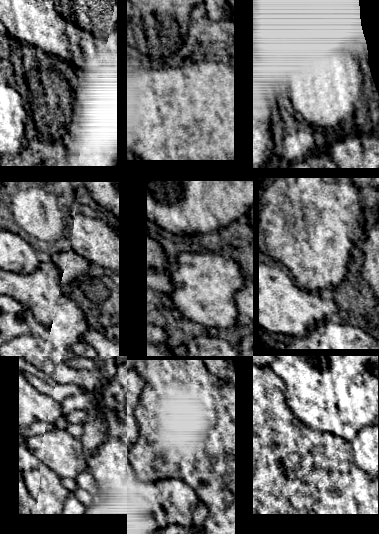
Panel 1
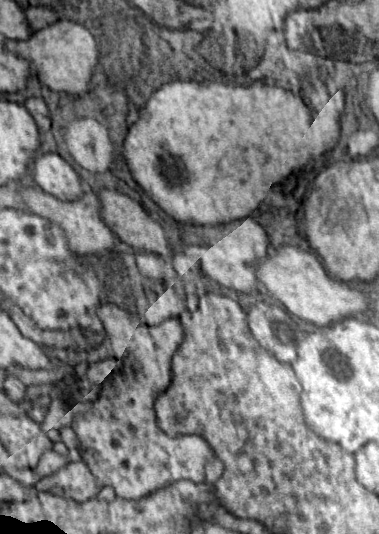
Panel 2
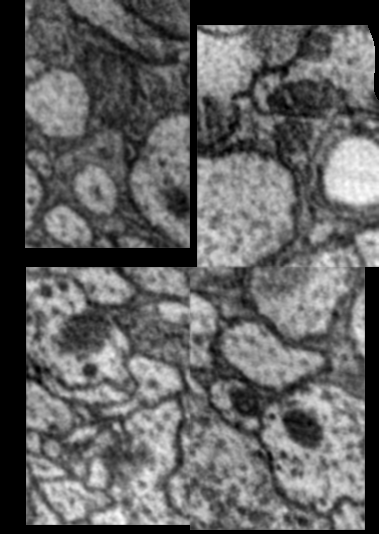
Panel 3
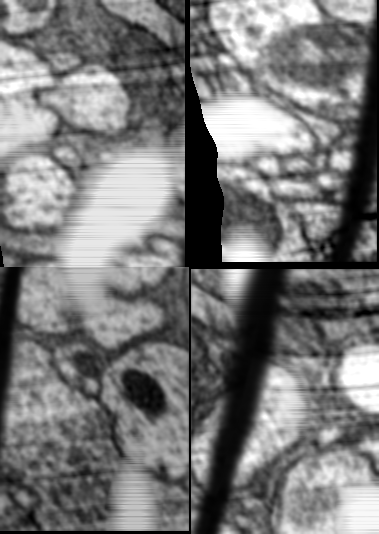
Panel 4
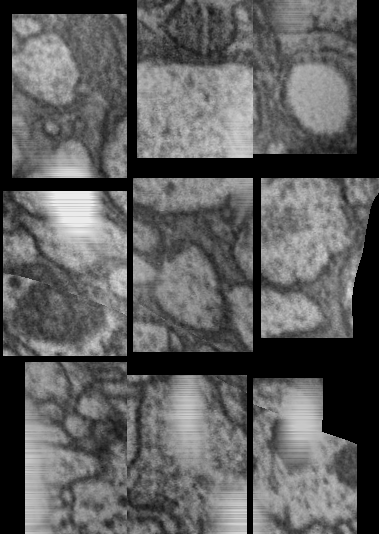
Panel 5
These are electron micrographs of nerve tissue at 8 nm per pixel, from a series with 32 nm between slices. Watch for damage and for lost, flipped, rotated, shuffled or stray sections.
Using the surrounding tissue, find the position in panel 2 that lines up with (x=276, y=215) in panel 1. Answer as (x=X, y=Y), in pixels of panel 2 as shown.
(x=323, y=202)

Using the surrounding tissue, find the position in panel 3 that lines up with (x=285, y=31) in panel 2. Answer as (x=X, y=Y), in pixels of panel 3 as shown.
(x=256, y=95)

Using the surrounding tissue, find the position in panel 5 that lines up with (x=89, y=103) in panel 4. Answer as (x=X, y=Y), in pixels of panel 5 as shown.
(x=42, y=72)

